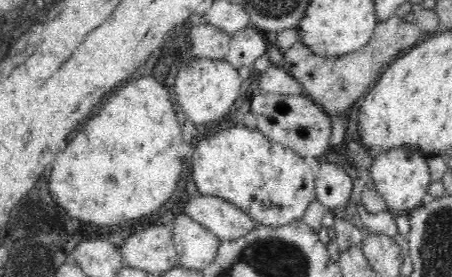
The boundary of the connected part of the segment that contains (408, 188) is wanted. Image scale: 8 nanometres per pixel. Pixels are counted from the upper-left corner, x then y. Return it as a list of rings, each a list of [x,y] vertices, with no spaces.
[[[392,148],[376,153],[369,168],[370,178],[374,181],[376,192],[385,199],[391,211],[407,213],[422,205],[422,197],[434,182],[430,176],[427,158],[420,152],[404,148]]]

